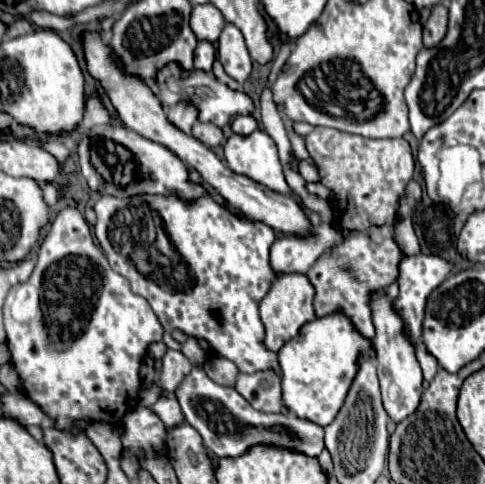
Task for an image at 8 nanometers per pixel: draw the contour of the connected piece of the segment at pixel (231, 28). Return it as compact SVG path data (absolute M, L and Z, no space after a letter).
M226 23L218 39L218 59L224 71L238 83L244 83L252 71L252 57L248 53L244 37L240 29L232 23Z

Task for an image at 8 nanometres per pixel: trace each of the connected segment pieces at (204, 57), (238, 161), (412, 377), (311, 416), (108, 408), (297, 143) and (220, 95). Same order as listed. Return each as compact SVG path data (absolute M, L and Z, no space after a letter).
M200 41L196 51L194 51L194 69L210 73L214 59L216 59L214 45L208 45L208 41Z
M254 131L248 137L232 135L224 145L226 163L234 173L246 175L252 181L276 191L288 193L284 169L276 151L276 143L264 131Z
M378 293L376 297L372 297L372 319L376 327L374 347L378 353L376 363L378 363L378 379L380 379L384 409L394 423L400 423L404 417L412 415L420 405L422 369L414 357L414 345L402 333L404 325L400 321L400 315L392 309L392 301L384 293Z
M334 313L322 319L314 319L304 325L300 333L290 339L278 351L280 377L282 377L282 401L288 413L326 427L340 411L352 377L356 375L358 355L372 343L352 329L352 323L342 313Z
M66 207L56 215L40 245L34 273L24 285L16 285L10 293L4 303L6 343L12 353L12 365L22 377L26 397L32 399L44 413L54 417L58 429L74 429L72 423L76 419L106 421L116 425L136 401L140 391L138 369L148 347L162 341L164 329L148 301L132 293L128 281L112 271L102 249L94 245L84 215L76 207Z
M291 120L285 121L285 127L291 142L292 153L299 159L304 159L314 167L314 162L310 159L309 153L305 146L305 139L297 135L292 129L293 122Z
M206 75L206 83L214 87L214 97L198 97L200 101L200 121L212 121L214 125L224 127L240 115L252 115L256 105L246 93L228 89L224 83Z

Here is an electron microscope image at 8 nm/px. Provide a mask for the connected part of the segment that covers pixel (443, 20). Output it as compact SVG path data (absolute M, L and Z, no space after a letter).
M434 5L432 15L424 25L424 47L436 47L448 31L448 9L444 5Z

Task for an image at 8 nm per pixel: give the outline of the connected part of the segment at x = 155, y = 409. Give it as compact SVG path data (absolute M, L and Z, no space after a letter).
M158 399L154 405L152 405L152 413L156 413L164 425L168 427L176 427L184 421L184 415L182 415L182 409L178 405L176 399Z

